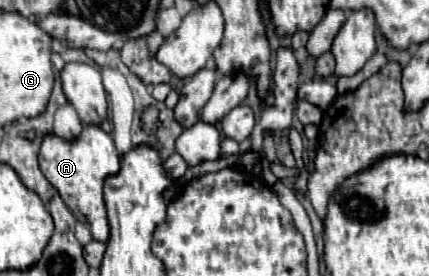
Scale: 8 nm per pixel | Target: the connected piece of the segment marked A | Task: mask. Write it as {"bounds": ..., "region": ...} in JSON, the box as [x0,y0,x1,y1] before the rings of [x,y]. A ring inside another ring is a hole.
{"bounds":[38,124,120,242],"region":[[[82,124],[82,132],[74,140],[64,140],[56,134],[46,134],[40,146],[38,162],[46,180],[60,192],[64,204],[72,210],[72,214],[86,224],[92,238],[106,242],[108,220],[102,200],[102,184],[106,176],[116,174],[120,170],[120,156],[112,136],[94,124]]]}

